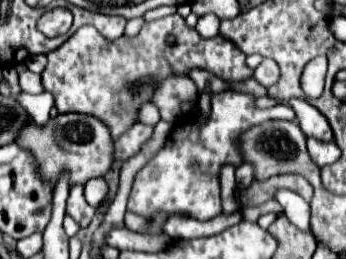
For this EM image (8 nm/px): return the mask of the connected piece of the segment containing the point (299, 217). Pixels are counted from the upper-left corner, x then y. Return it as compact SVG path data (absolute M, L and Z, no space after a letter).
M278 189L276 201L284 207L284 215L304 231L310 231L310 205L290 189Z

